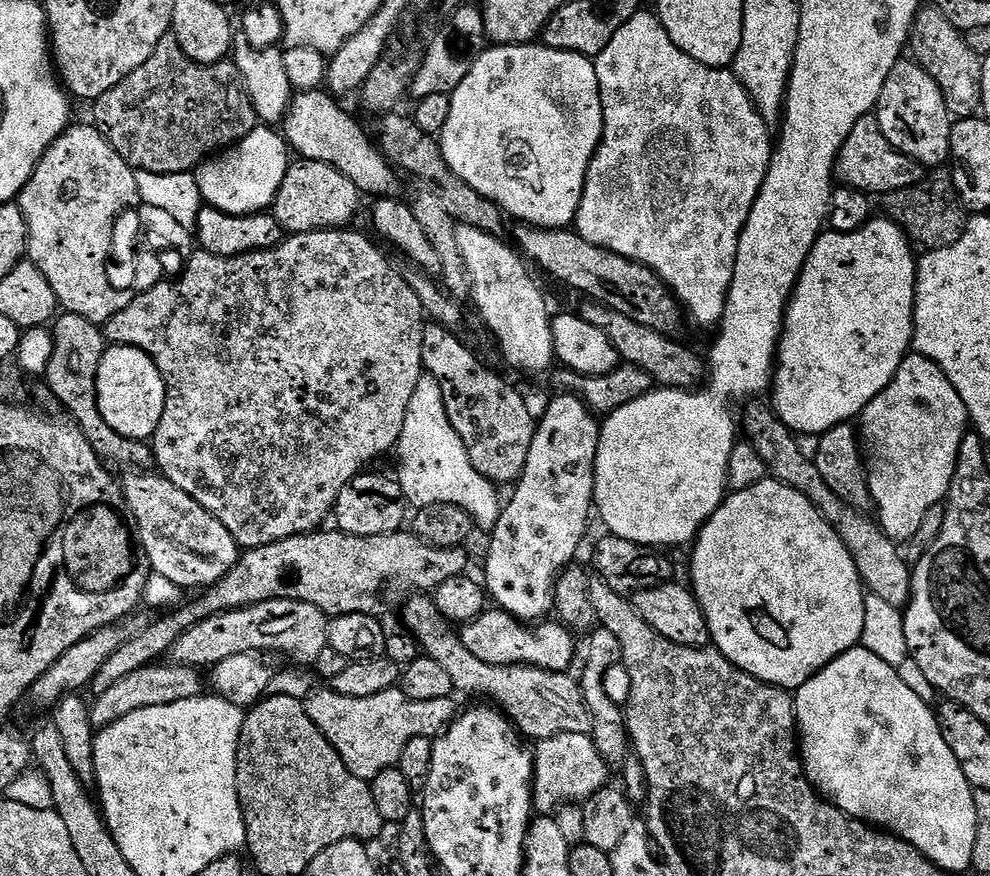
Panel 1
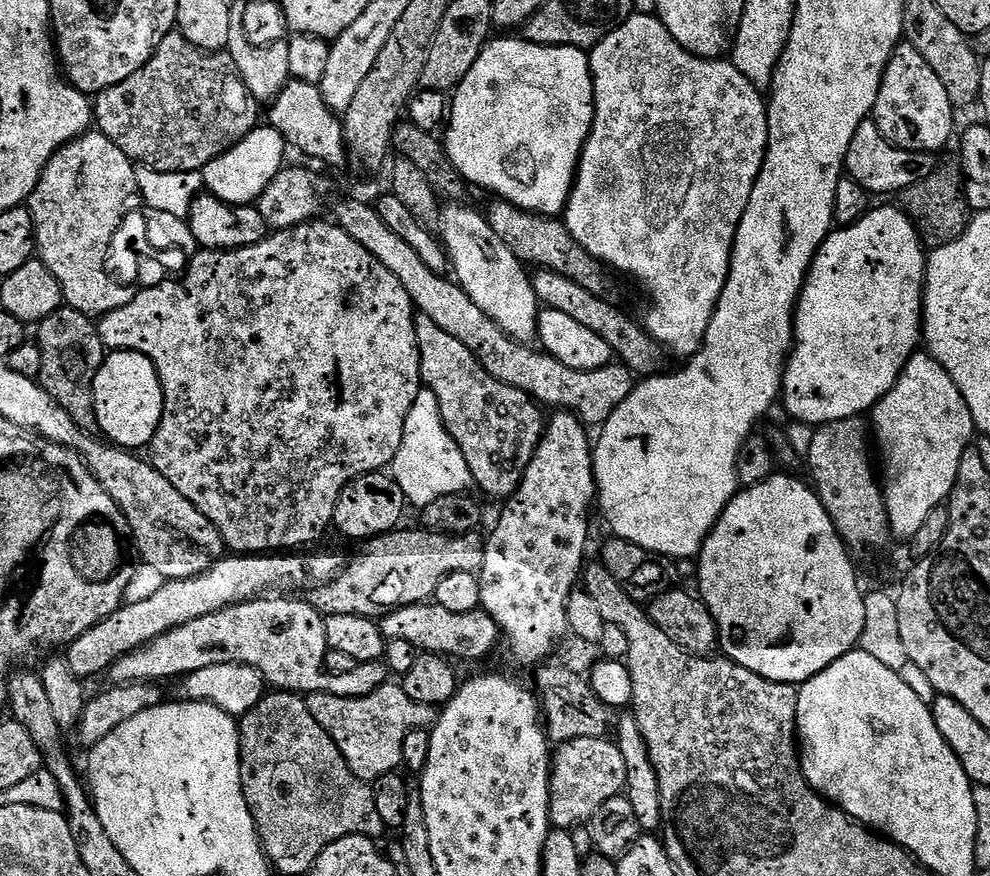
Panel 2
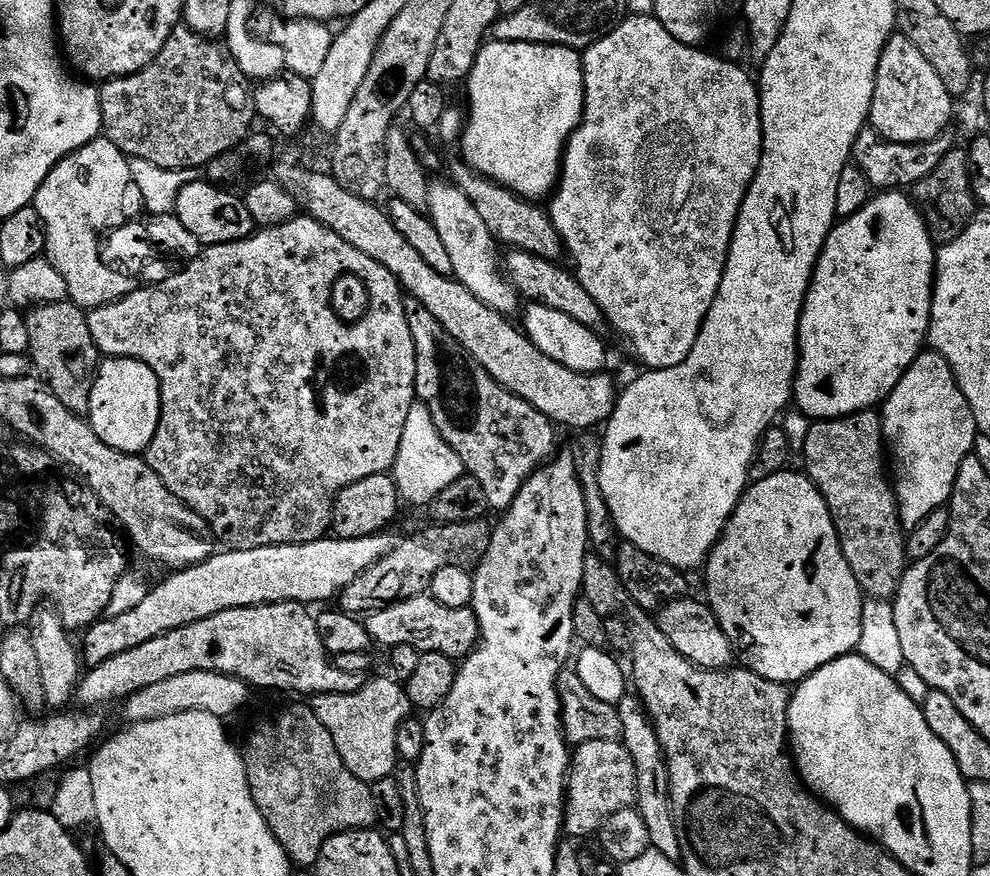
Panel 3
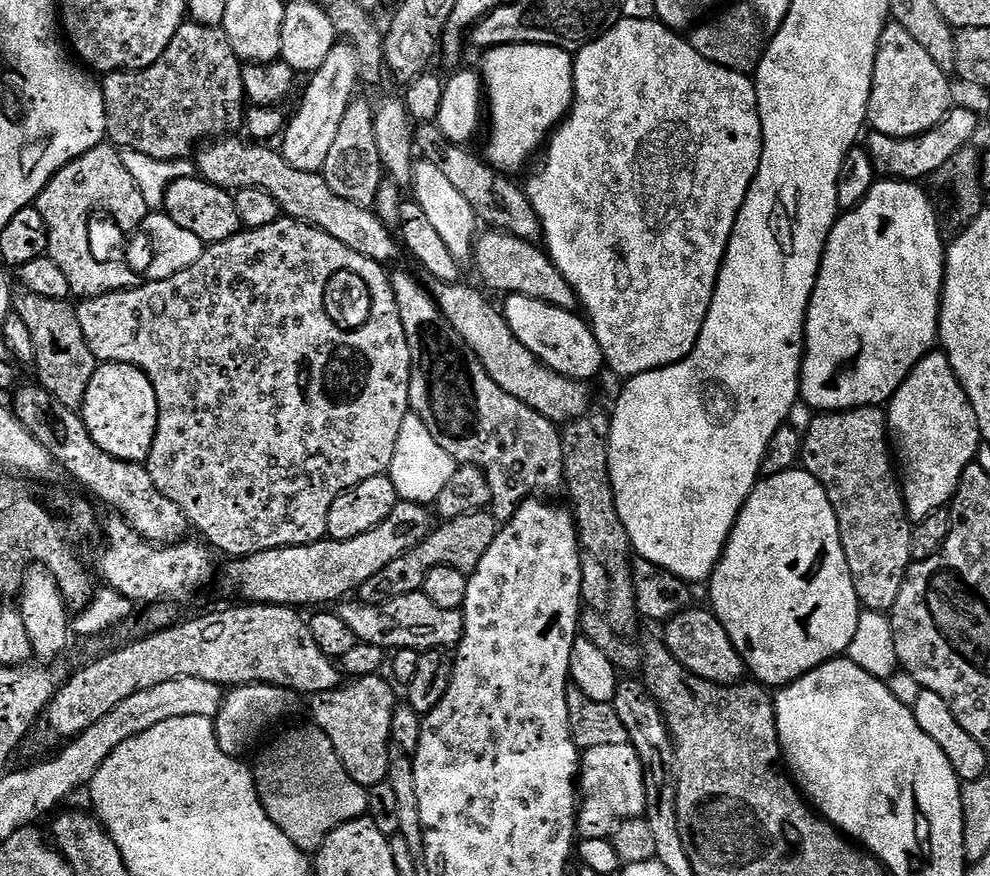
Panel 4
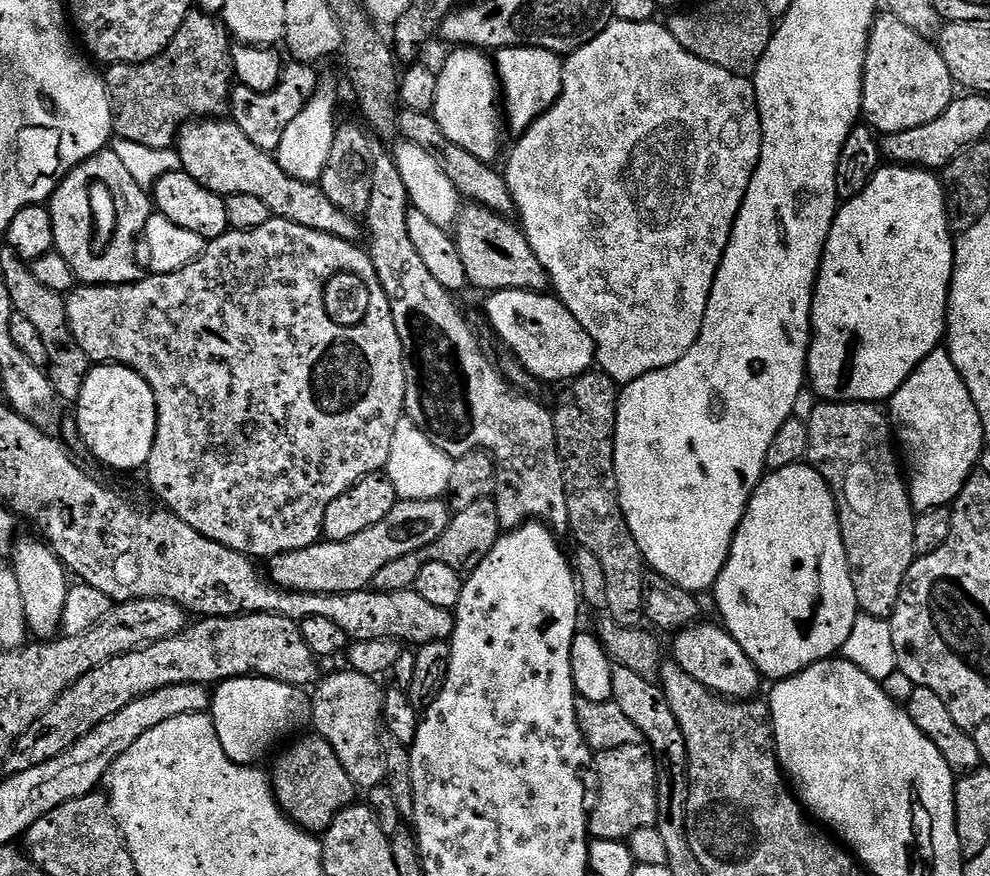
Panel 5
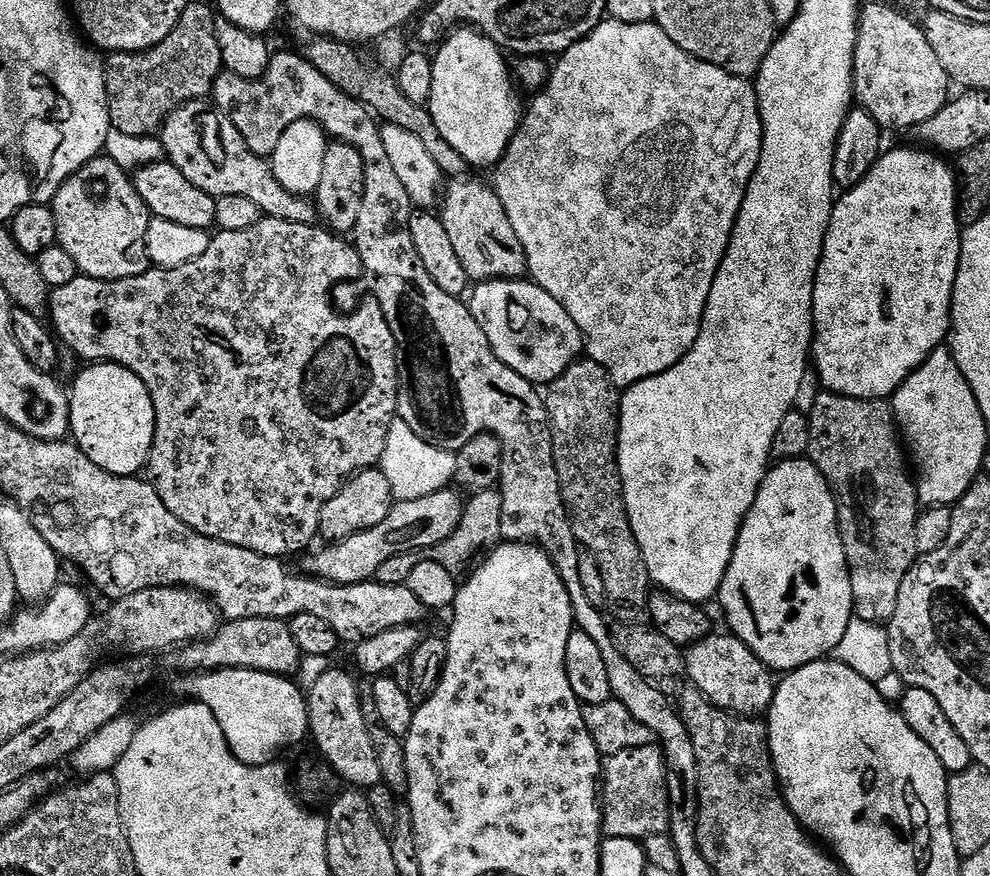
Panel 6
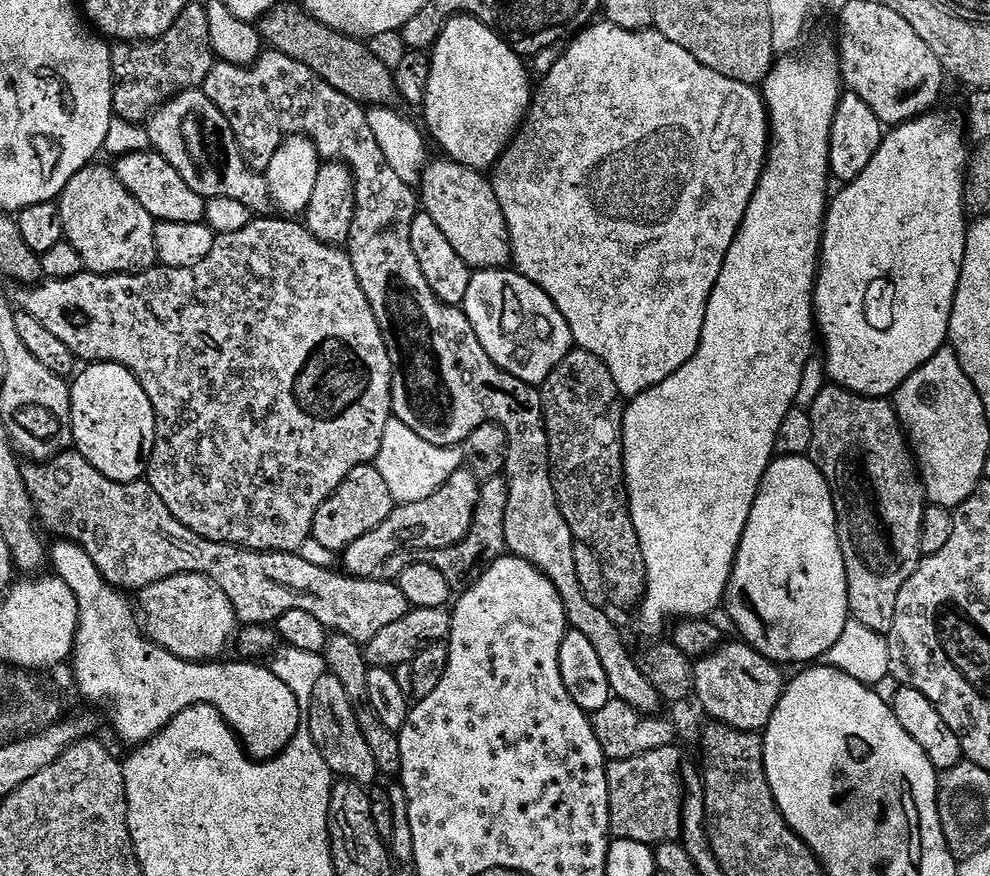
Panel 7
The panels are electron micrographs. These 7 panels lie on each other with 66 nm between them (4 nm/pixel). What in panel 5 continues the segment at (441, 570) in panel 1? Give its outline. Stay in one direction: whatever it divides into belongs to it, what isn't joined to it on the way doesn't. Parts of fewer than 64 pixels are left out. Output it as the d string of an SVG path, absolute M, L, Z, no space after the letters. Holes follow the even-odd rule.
M489 498L482 502L474 502L474 506L466 506L466 510L455 513L449 519L446 530L438 542L427 544L422 550L414 554L406 554L406 558L394 558L378 574L374 574L371 587L377 592L406 592L415 585L418 578L418 570L426 566L430 561L446 562L446 566L454 566L461 574L470 574L490 554L497 540L502 535L502 529L498 522L498 510L495 499Z

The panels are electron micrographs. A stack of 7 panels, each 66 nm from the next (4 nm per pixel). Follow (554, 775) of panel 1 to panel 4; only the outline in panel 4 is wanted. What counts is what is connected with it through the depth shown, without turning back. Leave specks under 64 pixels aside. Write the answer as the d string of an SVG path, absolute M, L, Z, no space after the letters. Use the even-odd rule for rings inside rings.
M629 742L622 746L594 746L580 757L578 777L578 836L580 840L609 839L622 822L638 820L646 810L644 764Z

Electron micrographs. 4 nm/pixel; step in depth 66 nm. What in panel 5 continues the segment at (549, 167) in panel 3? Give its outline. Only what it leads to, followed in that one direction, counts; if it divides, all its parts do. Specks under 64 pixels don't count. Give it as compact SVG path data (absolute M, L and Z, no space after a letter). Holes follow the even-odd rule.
M501 48L495 53L494 67L502 89L506 124L513 128L513 133L528 129L560 97L564 60L555 52L545 48Z

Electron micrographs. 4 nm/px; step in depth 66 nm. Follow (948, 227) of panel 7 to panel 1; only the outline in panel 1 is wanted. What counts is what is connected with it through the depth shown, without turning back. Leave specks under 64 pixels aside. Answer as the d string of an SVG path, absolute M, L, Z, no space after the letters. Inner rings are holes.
M873 218L858 230L853 232L825 231L816 240L816 245L810 250L808 261L804 263L804 269L800 271L800 279L796 282L796 289L792 292L792 298L788 301L788 310L784 313L784 332L780 335L780 347L776 358L774 379L770 385L771 407L776 416L793 434L801 436L823 436L834 426L855 421L860 413L898 374L898 366L902 366L905 356L909 355L912 348L912 331L914 330L914 310L916 309L916 266L917 257L914 255L913 245L907 234L887 218Z

